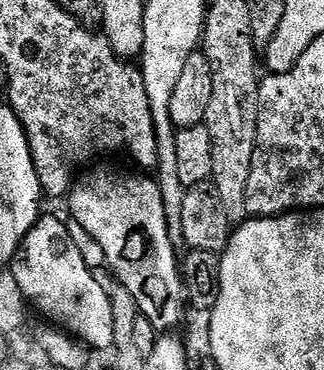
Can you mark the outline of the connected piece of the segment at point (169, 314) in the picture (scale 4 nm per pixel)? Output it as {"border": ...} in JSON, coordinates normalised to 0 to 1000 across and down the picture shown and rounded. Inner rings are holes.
{"border":[[[296,454],[250,465],[204,535],[219,595],[253,603],[302,646],[315,678],[327,678],[330,724],[349,727],[355,757],[401,786],[429,854],[463,862],[488,895],[540,892],[531,886],[568,857],[574,805],[556,762],[549,673],[519,632],[494,492],[432,462],[380,468],[370,457]]]}

